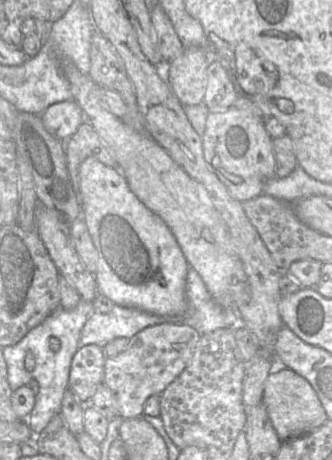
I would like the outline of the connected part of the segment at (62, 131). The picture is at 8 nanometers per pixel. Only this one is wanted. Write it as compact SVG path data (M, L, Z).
M72 99L49 106L40 118L46 130L60 140L71 137L85 121L83 111Z

